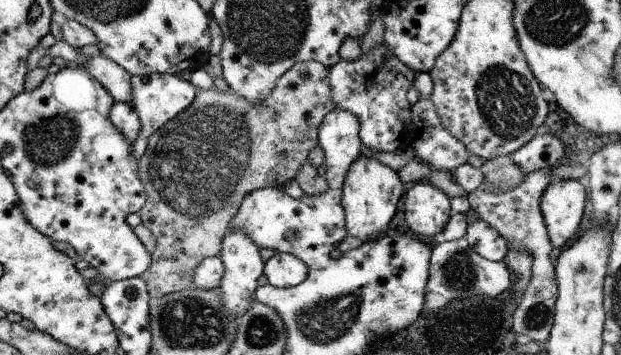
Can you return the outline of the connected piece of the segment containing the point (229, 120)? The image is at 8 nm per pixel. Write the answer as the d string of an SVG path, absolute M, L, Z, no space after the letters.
M317 61L299 62L279 77L273 91L261 103L249 103L232 90L223 92L214 87L199 91L185 111L147 139L147 149L138 161L139 179L145 184L147 199L138 214L156 239L151 265L140 275L150 297L165 297L191 286L193 271L199 263L220 255L231 219L247 195L265 187L283 188L293 181L306 163L309 151L319 144L321 122L335 109L331 93L329 68Z

